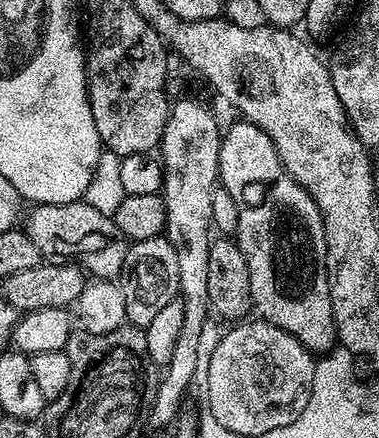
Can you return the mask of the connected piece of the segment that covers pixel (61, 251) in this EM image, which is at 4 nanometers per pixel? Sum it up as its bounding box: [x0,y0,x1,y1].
[22,201,130,280]

